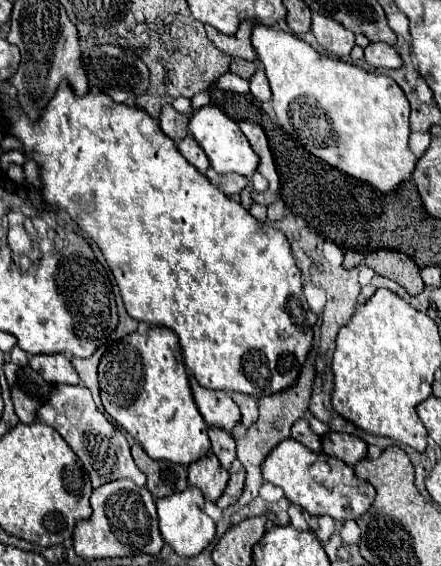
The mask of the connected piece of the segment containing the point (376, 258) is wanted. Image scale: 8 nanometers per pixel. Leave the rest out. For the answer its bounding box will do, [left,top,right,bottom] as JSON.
[343,248,423,296]

